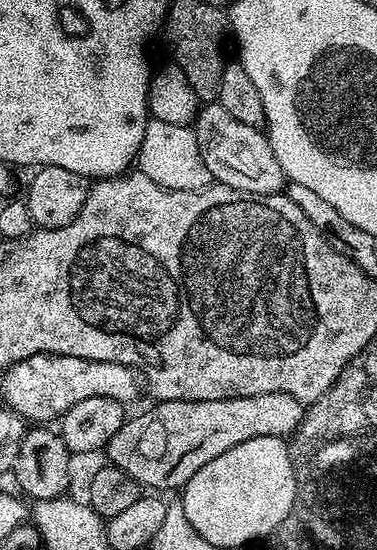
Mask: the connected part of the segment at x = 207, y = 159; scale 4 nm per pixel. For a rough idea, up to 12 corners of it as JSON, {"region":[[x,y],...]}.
{"region":[[202,105],[191,129],[214,183],[279,194],[264,129]]}

